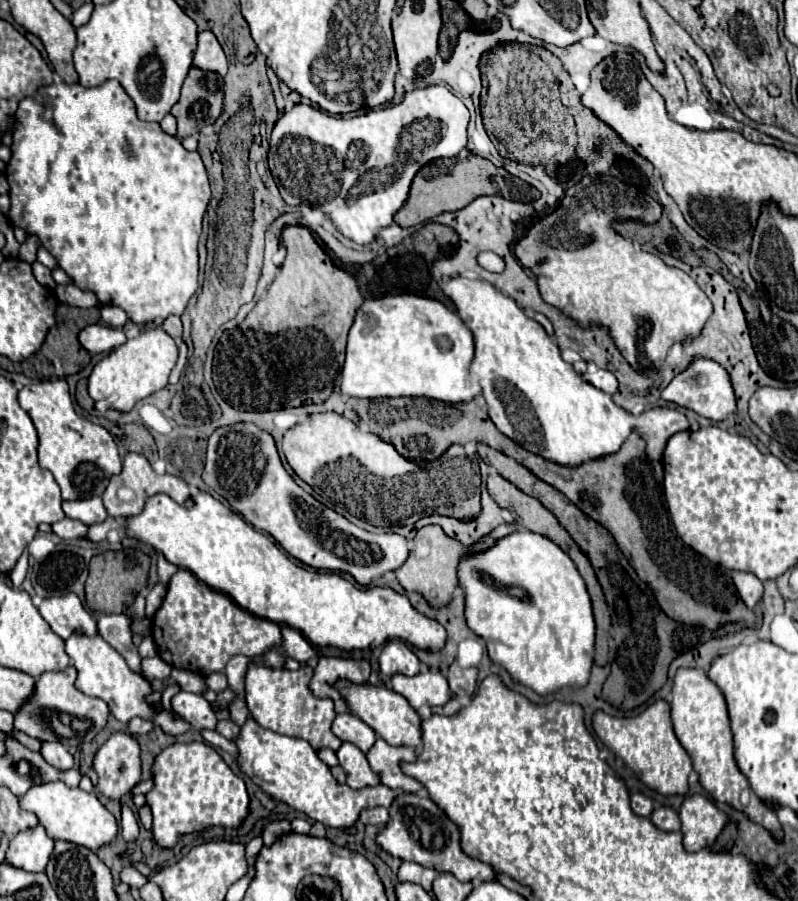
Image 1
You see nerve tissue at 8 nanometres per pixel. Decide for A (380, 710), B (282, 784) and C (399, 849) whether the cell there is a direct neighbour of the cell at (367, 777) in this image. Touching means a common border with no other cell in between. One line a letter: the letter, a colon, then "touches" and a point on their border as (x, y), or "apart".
A: apart
B: touches (362, 787)
C: apart

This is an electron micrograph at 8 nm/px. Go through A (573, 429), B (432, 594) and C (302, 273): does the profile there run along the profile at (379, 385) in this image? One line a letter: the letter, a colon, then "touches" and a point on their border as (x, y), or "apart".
A: touches (471, 333)
B: apart
C: touches (354, 318)

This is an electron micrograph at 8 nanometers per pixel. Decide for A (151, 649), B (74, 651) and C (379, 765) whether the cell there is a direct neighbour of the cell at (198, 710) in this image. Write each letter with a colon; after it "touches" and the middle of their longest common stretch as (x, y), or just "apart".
A: apart
B: touches (183, 719)
C: apart

